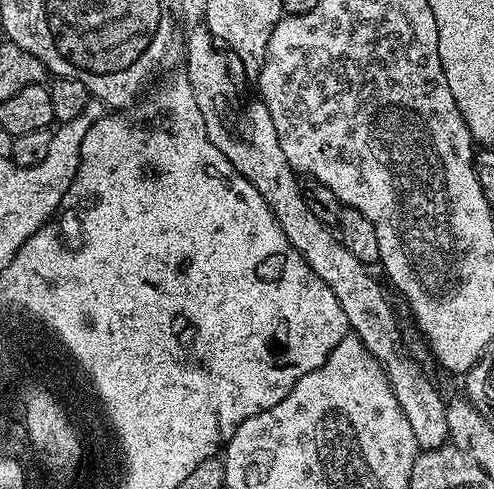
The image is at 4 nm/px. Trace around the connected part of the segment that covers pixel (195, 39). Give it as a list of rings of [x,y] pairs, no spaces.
[[[197,24],[188,34],[186,77],[194,92],[194,100],[198,100],[202,120],[206,120],[206,132],[214,148],[218,148],[218,152],[234,164],[236,171],[262,192],[266,204],[286,232],[286,238],[334,292],[334,296],[338,296],[338,304],[342,304],[342,312],[346,312],[349,331],[360,338],[364,347],[380,361],[406,420],[410,420],[410,428],[414,428],[417,447],[426,451],[445,445],[449,441],[445,399],[440,398],[433,379],[425,374],[420,363],[406,352],[394,306],[388,303],[375,276],[368,271],[371,269],[344,246],[329,223],[318,220],[318,216],[310,212],[300,191],[301,179],[282,153],[282,144],[278,144],[274,120],[270,120],[270,112],[258,97],[253,83],[252,86],[248,83],[249,71],[244,69],[239,56],[217,42],[203,24]]]

